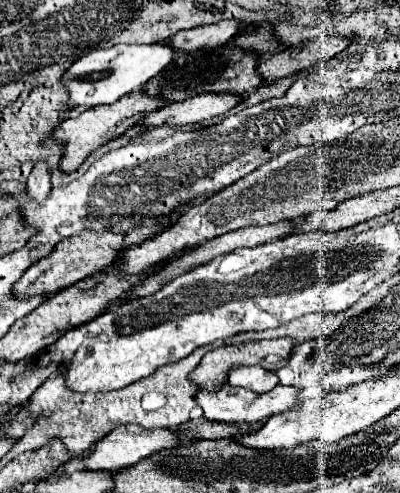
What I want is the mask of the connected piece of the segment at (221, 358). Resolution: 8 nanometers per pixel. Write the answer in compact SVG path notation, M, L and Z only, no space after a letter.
M277 338L277 340L259 340L259 342L245 342L239 346L221 346L203 356L199 366L189 374L189 382L195 384L197 390L219 390L227 382L227 372L233 366L251 366L259 364L265 370L279 370L287 364L287 358L291 354L293 342L289 338Z

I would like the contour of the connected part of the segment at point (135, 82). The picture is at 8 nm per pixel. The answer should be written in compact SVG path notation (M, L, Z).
M117 44L113 48L95 48L77 58L63 74L61 84L67 90L65 106L71 110L87 110L99 104L113 104L121 96L139 92L141 86L159 74L173 58L167 44Z

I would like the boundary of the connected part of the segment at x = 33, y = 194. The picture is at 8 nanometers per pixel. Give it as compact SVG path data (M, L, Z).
M41 162L33 168L33 172L29 174L29 180L27 180L27 196L31 200L35 200L35 204L43 204L47 194L51 192L51 182L49 182L49 172L47 172L47 166Z

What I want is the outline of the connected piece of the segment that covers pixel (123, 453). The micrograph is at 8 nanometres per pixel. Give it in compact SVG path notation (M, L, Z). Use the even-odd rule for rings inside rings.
M135 424L119 426L105 434L103 438L99 438L97 442L93 442L91 450L83 456L83 470L121 470L153 452L159 452L163 448L175 448L179 444L181 440L177 430L143 430L141 426Z

